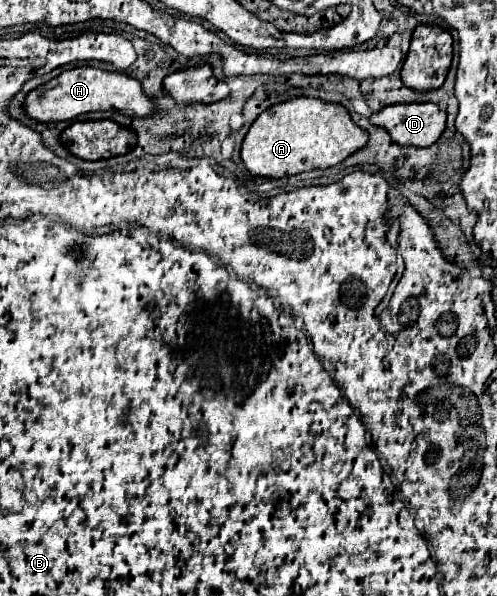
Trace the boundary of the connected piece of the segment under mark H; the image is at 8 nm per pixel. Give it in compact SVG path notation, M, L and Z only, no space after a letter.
M75 67L27 93L23 103L25 115L39 123L57 123L91 111L117 111L125 117L145 117L153 113L151 99L143 93L139 81L125 73L109 73L93 67Z

